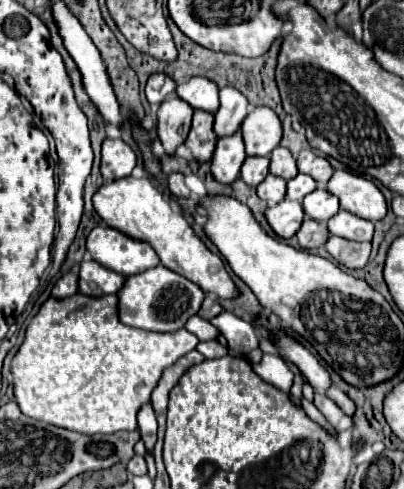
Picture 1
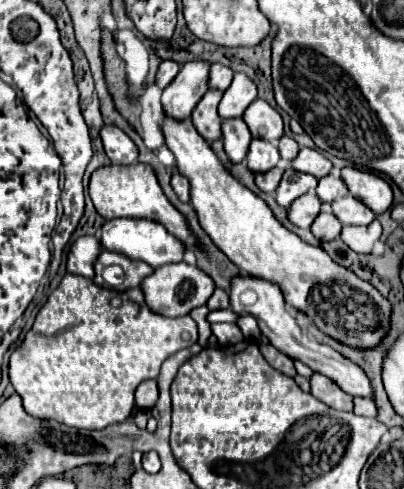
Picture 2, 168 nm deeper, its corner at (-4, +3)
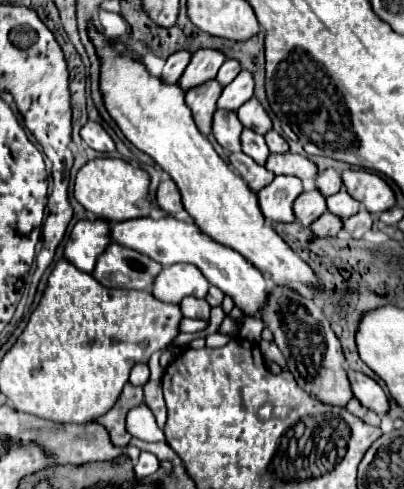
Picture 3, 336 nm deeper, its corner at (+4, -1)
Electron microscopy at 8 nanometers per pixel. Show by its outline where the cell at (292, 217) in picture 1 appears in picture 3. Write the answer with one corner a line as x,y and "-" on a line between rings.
318,190
302,192
294,202
294,214
302,226
310,226
326,212
326,198

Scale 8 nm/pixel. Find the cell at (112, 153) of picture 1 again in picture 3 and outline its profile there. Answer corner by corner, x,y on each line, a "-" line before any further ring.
86,122
80,130
80,136
96,152
114,152
116,150
112,138
108,136
108,132
98,122

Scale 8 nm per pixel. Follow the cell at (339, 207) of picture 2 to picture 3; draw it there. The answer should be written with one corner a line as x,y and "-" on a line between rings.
344,188
340,192
328,196
326,202
328,202
328,212
340,216
342,220
346,220
348,216
352,216
352,214
356,214
360,210
360,202
354,200

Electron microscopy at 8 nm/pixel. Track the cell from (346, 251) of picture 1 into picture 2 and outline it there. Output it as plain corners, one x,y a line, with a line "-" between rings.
374,220
368,228
348,228
348,226
344,226
340,238
356,254
370,254
372,244
380,238
380,234
382,234
382,226
380,226
378,220

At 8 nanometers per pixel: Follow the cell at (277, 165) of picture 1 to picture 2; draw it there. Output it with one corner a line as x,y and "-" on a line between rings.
282,136
280,138
280,144
278,144
278,150
280,150
280,158
284,162
292,162
296,156
298,156
298,144
288,138
288,136

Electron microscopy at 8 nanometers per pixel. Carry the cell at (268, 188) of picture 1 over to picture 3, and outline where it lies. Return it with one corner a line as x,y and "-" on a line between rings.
234,152
234,154
228,156
228,160
230,160
230,164
234,166
234,170
244,178
244,182
250,186
252,192
258,192
260,188
268,186
268,184
274,180
272,172
268,172
264,166
256,164
256,162
254,162
250,156
246,156
244,152

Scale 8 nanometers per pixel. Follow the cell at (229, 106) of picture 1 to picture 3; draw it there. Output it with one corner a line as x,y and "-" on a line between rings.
242,70
240,76
236,80
232,80
220,100
218,100
218,108
224,108
224,110
238,110
246,100
250,100
254,96
254,78
248,70

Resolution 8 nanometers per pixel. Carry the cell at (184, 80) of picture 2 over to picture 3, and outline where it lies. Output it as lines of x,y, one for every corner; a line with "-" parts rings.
200,48
198,52
194,52
194,56
178,84
184,90
188,90
188,88
192,88
192,84
202,84
206,80
212,80
212,78
216,78
216,74
224,62
226,62
224,52
214,50
214,48

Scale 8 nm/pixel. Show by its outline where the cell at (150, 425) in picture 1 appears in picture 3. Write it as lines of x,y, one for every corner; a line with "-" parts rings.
142,362
142,364
136,364
130,372
130,380
134,384
146,384
150,378
150,370
148,370
148,362

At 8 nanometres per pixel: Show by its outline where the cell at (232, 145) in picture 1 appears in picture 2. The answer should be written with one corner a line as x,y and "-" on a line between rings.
238,118
238,120
222,122
222,140
224,140
224,150
228,154
228,160
232,164
240,164
248,154
252,136
244,120

